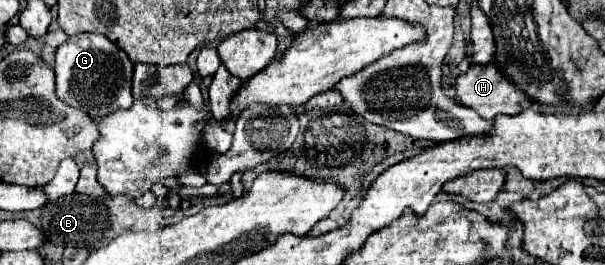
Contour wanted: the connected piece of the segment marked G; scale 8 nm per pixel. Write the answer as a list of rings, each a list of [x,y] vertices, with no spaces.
[[[76,33],[68,37],[56,49],[54,71],[56,95],[72,107],[86,111],[94,119],[110,115],[110,111],[116,111],[118,107],[130,107],[134,101],[130,93],[132,61],[120,47],[100,33]]]

